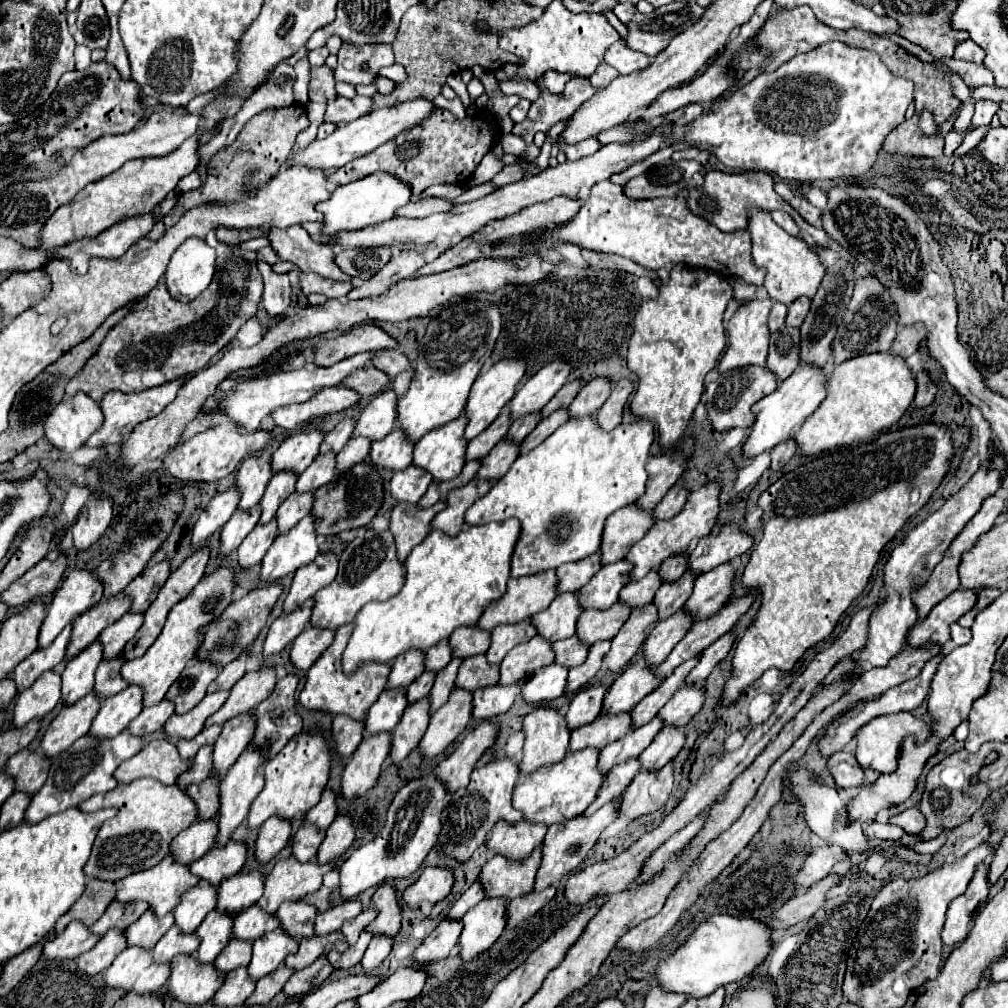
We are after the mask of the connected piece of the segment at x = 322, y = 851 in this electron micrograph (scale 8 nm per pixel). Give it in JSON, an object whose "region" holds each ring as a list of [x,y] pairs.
{"region":[[[335,817],[335,821],[331,823],[331,827],[325,833],[325,839],[317,851],[317,863],[319,865],[327,865],[333,863],[335,859],[339,859],[349,845],[355,839],[355,829],[351,825],[351,817]]]}

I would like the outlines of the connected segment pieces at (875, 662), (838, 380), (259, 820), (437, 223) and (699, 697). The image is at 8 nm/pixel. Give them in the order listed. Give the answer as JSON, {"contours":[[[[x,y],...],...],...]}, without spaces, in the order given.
{"contours":[[[[983,463],[983,465],[979,467],[979,471],[961,487],[961,491],[959,491],[957,495],[949,497],[941,509],[937,509],[931,517],[927,517],[923,523],[919,523],[913,531],[909,531],[907,539],[905,539],[899,547],[893,549],[893,553],[891,553],[891,557],[889,557],[889,561],[885,563],[885,569],[883,569],[883,597],[879,599],[879,603],[877,603],[877,607],[873,609],[871,619],[869,619],[869,639],[867,639],[867,645],[857,653],[859,659],[861,659],[863,669],[885,667],[891,657],[895,657],[897,653],[901,653],[901,649],[905,647],[907,631],[909,631],[909,629],[915,625],[915,621],[917,621],[917,609],[915,609],[915,603],[913,603],[913,599],[911,599],[911,593],[917,591],[919,587],[923,587],[925,577],[931,575],[931,569],[941,561],[947,545],[951,545],[951,541],[961,533],[961,529],[967,525],[967,521],[979,511],[979,505],[981,505],[987,497],[995,495],[995,491],[997,491],[999,485],[1001,485],[1001,477],[1003,477],[1005,471],[1007,471],[1007,467],[1005,467],[1003,471],[987,471],[987,463]]],[[[873,353],[873,355],[853,357],[849,361],[843,361],[829,373],[827,397],[823,399],[823,405],[819,405],[819,409],[801,425],[801,429],[795,431],[793,439],[803,457],[819,455],[825,451],[837,451],[855,441],[875,439],[881,433],[889,431],[903,417],[907,407],[913,403],[913,397],[915,397],[915,379],[901,357],[891,353]]],[[[297,735],[293,737],[273,759],[265,763],[265,787],[251,803],[247,815],[247,827],[259,829],[269,817],[291,821],[299,813],[307,813],[321,799],[321,793],[329,779],[329,749],[321,735]]],[[[651,135],[647,141],[641,143],[609,143],[603,145],[597,153],[583,157],[579,161],[567,161],[567,163],[559,163],[557,167],[547,167],[541,175],[531,177],[531,179],[521,179],[517,183],[511,185],[503,185],[497,191],[493,191],[491,195],[465,203],[465,205],[457,205],[453,211],[447,213],[439,213],[439,215],[431,215],[425,219],[407,219],[407,217],[395,217],[389,221],[383,221],[379,225],[367,227],[367,229],[357,229],[357,231],[343,231],[339,233],[339,237],[335,237],[335,241],[327,241],[327,237],[321,235],[319,243],[327,243],[331,247],[375,247],[375,245],[399,245],[399,243],[433,243],[437,241],[441,235],[445,237],[469,237],[475,231],[479,231],[483,225],[487,225],[491,219],[503,219],[509,217],[511,213],[519,213],[521,209],[535,205],[535,203],[543,203],[549,201],[557,195],[577,195],[581,187],[593,187],[599,181],[609,179],[609,175],[623,171],[625,167],[629,167],[635,161],[643,161],[645,157],[649,157],[651,153],[655,153],[657,149],[663,147],[663,143],[675,143],[679,137],[661,137],[661,135]]],[[[683,685],[659,711],[659,717],[663,717],[663,727],[667,725],[685,727],[689,719],[701,709],[701,705],[703,705],[703,689]]]]}

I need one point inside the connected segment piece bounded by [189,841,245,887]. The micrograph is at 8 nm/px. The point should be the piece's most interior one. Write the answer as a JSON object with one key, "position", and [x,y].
{"position":[215,866]}

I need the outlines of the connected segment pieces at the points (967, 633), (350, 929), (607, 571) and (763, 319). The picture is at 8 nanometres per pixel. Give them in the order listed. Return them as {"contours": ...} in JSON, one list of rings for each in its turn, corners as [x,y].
{"contours":[[[[953,623],[951,625],[951,641],[953,641],[953,645],[963,645],[969,639],[971,639],[971,629],[961,627],[959,623]]],[[[367,909],[367,911],[361,911],[355,919],[345,921],[343,927],[341,927],[341,933],[345,935],[347,943],[349,943],[349,945],[355,945],[355,941],[357,941],[359,935],[361,935],[361,931],[363,931],[375,917],[377,917],[377,911],[375,911],[375,909]]],[[[625,559],[611,563],[607,567],[601,567],[599,573],[595,573],[591,577],[591,581],[579,591],[579,595],[577,595],[579,607],[583,611],[609,609],[613,603],[617,603],[619,591],[629,583],[627,581],[629,571],[631,571],[631,565]]],[[[751,299],[737,309],[737,313],[731,317],[729,327],[727,327],[729,345],[727,345],[727,351],[723,353],[721,361],[719,361],[721,373],[731,371],[731,369],[739,369],[739,367],[747,367],[747,365],[765,367],[767,351],[769,351],[769,329],[767,329],[769,311],[771,311],[769,299]]]]}

